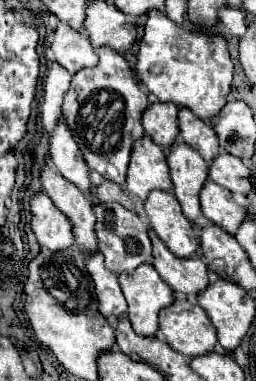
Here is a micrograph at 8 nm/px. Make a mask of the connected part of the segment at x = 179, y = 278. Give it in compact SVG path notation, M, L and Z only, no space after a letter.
M148 228L148 236L154 248L154 268L174 292L194 296L208 286L208 266L202 258L176 258L152 228Z

